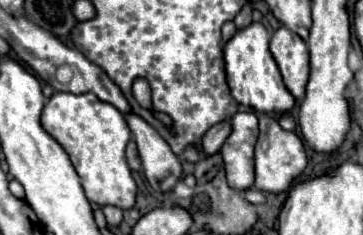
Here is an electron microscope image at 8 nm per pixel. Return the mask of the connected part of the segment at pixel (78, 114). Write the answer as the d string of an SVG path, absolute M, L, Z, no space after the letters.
M55 92L43 108L41 126L69 154L89 202L97 202L101 206L115 204L123 210L135 204L137 186L125 158L125 146L131 138L131 130L115 106L101 102L95 94Z

